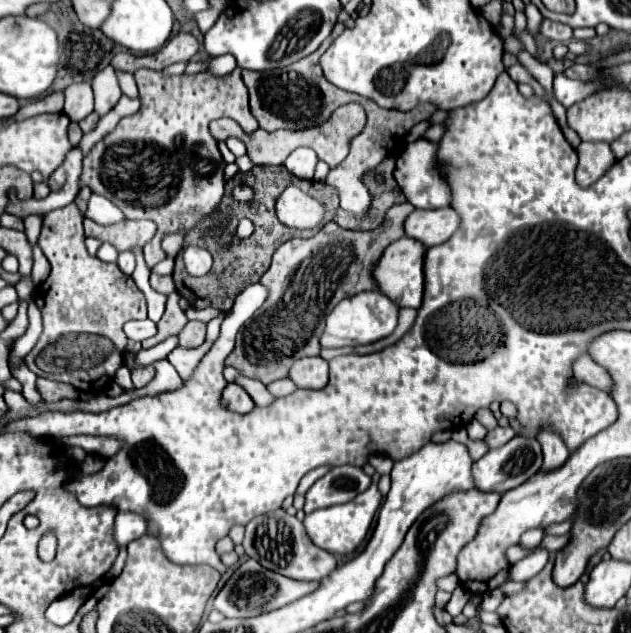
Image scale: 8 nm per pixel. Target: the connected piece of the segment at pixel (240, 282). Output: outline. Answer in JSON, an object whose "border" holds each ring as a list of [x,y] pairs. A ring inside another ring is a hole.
{"border":[[[254,166],[254,168],[252,168],[250,172],[246,172],[246,174],[240,174],[240,172],[238,172],[234,178],[230,178],[230,180],[226,182],[226,196],[224,196],[224,200],[222,200],[222,204],[220,204],[218,210],[220,210],[220,214],[226,214],[226,216],[230,218],[230,220],[228,220],[228,226],[232,226],[232,228],[238,226],[240,218],[250,218],[250,220],[254,222],[254,234],[252,234],[250,238],[246,238],[246,240],[238,238],[238,240],[232,242],[228,248],[220,248],[214,234],[204,234],[204,230],[210,226],[208,220],[202,222],[192,234],[186,236],[186,244],[188,244],[188,240],[192,240],[192,242],[200,244],[202,248],[206,248],[206,250],[214,256],[214,266],[212,266],[212,270],[210,270],[208,274],[196,278],[196,276],[190,276],[190,274],[186,272],[186,268],[182,266],[182,258],[178,256],[178,258],[176,258],[176,268],[174,268],[174,274],[172,274],[178,294],[184,296],[192,306],[200,306],[200,308],[204,308],[204,306],[214,306],[214,308],[226,312],[226,310],[232,308],[234,298],[236,298],[246,286],[250,286],[250,284],[254,284],[254,282],[258,282],[258,280],[262,278],[262,274],[264,274],[264,272],[268,270],[268,266],[270,266],[270,258],[272,258],[274,250],[276,250],[280,244],[284,244],[286,240],[296,238],[296,236],[304,236],[304,238],[306,238],[306,236],[312,236],[312,234],[308,234],[308,232],[292,230],[292,228],[284,226],[284,224],[280,224],[280,220],[278,220],[276,214],[274,214],[274,204],[276,204],[278,196],[280,196],[280,194],[284,192],[284,188],[290,186],[290,184],[302,188],[304,192],[308,192],[310,196],[314,196],[316,200],[320,200],[320,202],[326,206],[326,220],[332,220],[332,218],[334,218],[334,214],[336,214],[336,210],[338,210],[338,190],[336,190],[334,186],[328,186],[328,184],[324,184],[324,182],[300,180],[300,178],[296,178],[294,174],[290,174],[290,172],[286,170],[286,166]],[[242,184],[246,184],[246,186],[250,186],[250,188],[254,190],[254,198],[252,198],[250,202],[236,202],[236,200],[232,198],[232,194],[230,194],[236,186],[242,186]]]}

